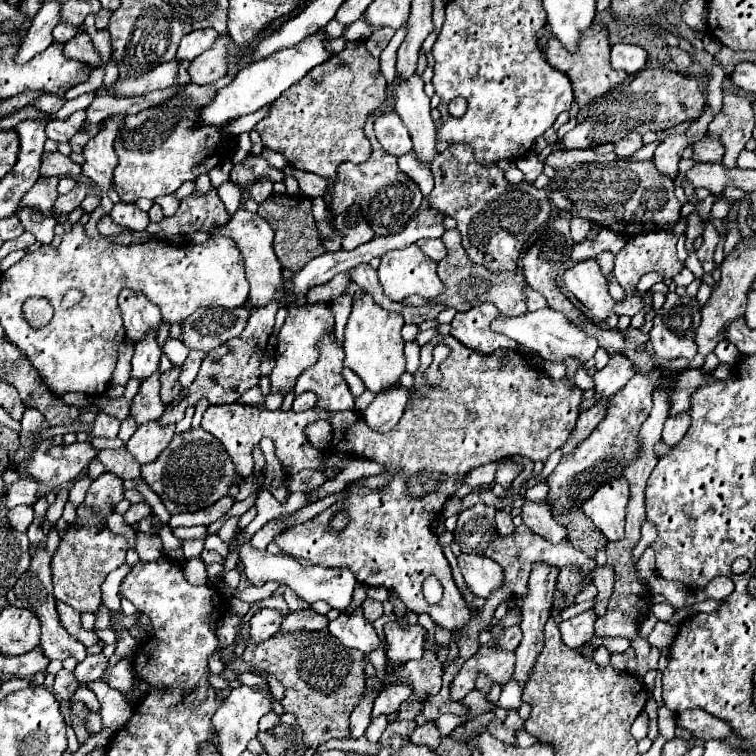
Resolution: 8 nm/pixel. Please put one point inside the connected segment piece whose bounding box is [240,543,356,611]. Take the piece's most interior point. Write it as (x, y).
(334, 585)

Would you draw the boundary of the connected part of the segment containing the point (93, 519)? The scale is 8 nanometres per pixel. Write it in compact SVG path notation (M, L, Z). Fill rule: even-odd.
M106 471L98 479L92 481L86 499L78 505L78 523L70 525L62 539L60 547L64 547L62 557L58 557L58 551L52 555L52 581L54 581L54 597L58 601L64 601L72 605L76 611L96 611L98 605L102 603L100 599L100 585L106 579L110 571L120 567L126 557L126 539L104 529L102 521L112 513L112 507L124 499L124 481ZM68 547L72 551L68 551Z

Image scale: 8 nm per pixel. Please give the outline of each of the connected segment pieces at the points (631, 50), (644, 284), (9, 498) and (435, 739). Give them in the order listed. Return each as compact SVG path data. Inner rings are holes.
M624 43L612 45L612 55L610 55L612 67L622 69L628 75L638 73L644 67L646 59L648 59L646 51L642 47L638 47L638 45L624 45Z
M650 272L645 274L637 284L637 291L639 294L643 295L645 292L649 291L652 286L658 282L659 278L663 281L663 277L659 273Z
M32 477L20 479L14 485L6 487L4 497L6 497L6 509L18 507L18 505L34 505L34 501L40 497L38 481L34 481Z
M422 721L414 733L410 735L410 739L414 739L414 743L420 743L420 745L430 745L432 749L436 749L440 745L440 731L436 729L434 723L430 721Z

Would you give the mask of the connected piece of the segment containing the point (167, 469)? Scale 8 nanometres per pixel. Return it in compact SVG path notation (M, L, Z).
M202 427L178 433L154 463L142 467L142 475L172 515L204 509L224 497L230 485L240 483L240 477L236 475L222 443Z

